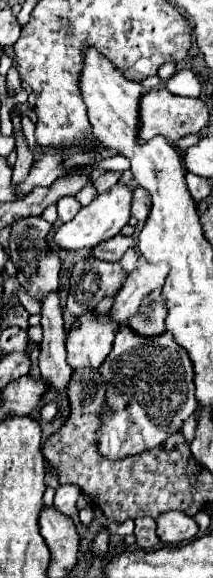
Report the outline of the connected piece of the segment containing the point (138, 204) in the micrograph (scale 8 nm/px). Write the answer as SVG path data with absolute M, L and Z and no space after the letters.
M137 187L133 189L133 203L131 203L131 215L137 217L139 221L145 221L149 213L149 195L145 189Z

